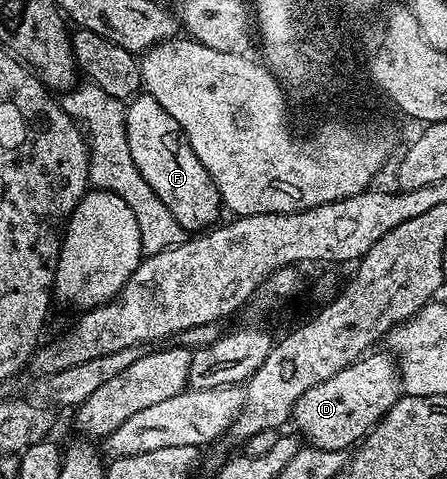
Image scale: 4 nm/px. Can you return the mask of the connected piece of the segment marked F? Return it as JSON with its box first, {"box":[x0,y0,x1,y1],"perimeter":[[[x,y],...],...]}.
{"box":[124,92,222,231],"perimeter":[[[141,92],[127,103],[124,127],[126,144],[130,144],[130,160],[134,160],[134,168],[142,180],[154,188],[154,196],[170,208],[170,216],[182,224],[184,231],[207,231],[217,221],[215,218],[222,214],[220,193],[210,172],[202,168],[202,160],[194,156],[194,148],[190,148],[178,120],[174,120],[154,96]]]}

